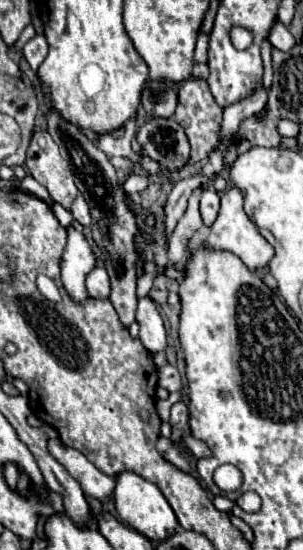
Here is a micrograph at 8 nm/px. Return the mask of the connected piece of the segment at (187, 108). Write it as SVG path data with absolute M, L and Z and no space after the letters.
M188 78L188 80L182 82L182 86L178 90L178 108L176 108L174 118L186 128L186 134L188 134L188 140L190 140L190 146L192 146L190 164L196 164L196 162L208 158L208 154L222 144L222 136L220 136L222 112L224 112L224 108L216 104L206 80Z

